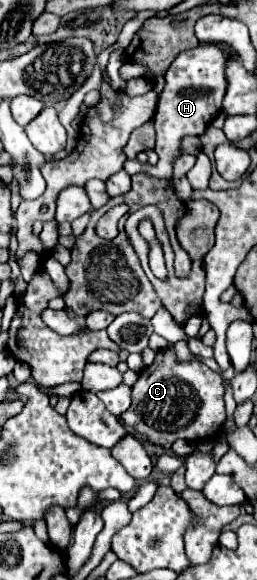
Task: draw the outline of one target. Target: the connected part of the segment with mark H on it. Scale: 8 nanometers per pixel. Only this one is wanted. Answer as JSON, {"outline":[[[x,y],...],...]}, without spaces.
{"outline":[[[198,44],[192,50],[180,52],[166,72],[166,86],[160,94],[154,126],[156,126],[156,152],[160,156],[156,166],[136,166],[136,160],[126,160],[124,168],[128,174],[148,172],[154,178],[172,178],[172,160],[180,154],[180,138],[186,134],[200,136],[212,124],[216,114],[222,110],[226,94],[224,66],[234,60],[234,54],[222,50],[218,44]]]}

